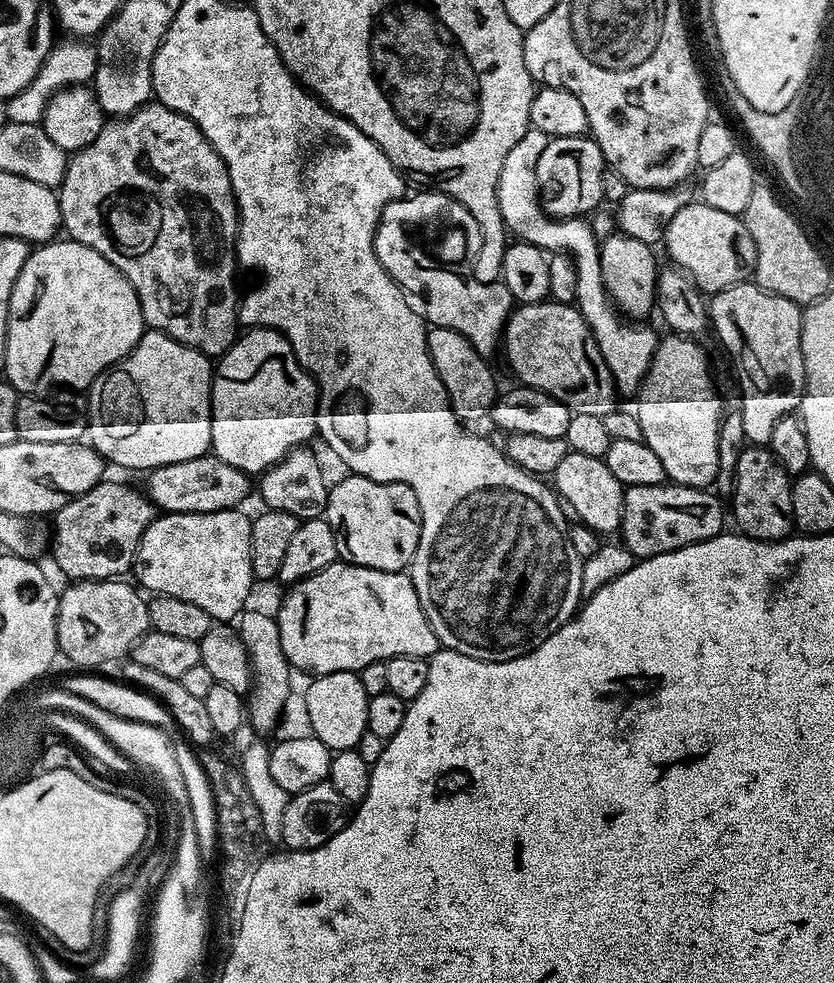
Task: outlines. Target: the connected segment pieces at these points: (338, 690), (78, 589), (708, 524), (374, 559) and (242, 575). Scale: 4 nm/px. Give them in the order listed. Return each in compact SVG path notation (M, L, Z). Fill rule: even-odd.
M331 672L325 676L316 676L313 684L304 692L304 712L308 715L311 735L316 736L333 753L355 749L362 734L368 730L368 695L362 686L359 675L354 672Z
M113 578L111 580L77 580L75 582L69 583L68 589L65 592L61 591L59 593L56 602L56 646L61 657L65 656L72 664L77 664L77 669L80 670L96 670L99 666L107 665L110 660L118 660L127 657L131 653L132 647L136 644L136 639L139 636L144 635L145 632L149 631L150 625L148 622L148 600L145 599L143 595L131 583L127 584L127 579L124 578Z
M665 482L658 486L624 488L624 501L620 507L619 539L636 558L666 554L682 550L691 544L706 542L725 531L726 508L720 503L721 497L715 491L691 488L689 484Z
M348 474L345 477L345 480L329 487L326 505L326 519L330 530L334 530L339 559L383 572L404 572L412 563L414 550L418 550L420 537L420 507L414 490L405 484L374 482L363 474Z
M227 508L221 512L157 515L136 551L135 583L148 594L194 602L194 606L206 610L213 621L235 621L245 611L247 604L244 603L254 585L250 566L252 521L242 513L235 508Z

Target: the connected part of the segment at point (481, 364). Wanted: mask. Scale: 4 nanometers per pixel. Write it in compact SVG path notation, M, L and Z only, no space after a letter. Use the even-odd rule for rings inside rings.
M428 328L428 353L434 362L434 370L448 395L448 402L461 418L480 416L489 411L498 399L496 380L492 377L489 361L474 350L472 343L462 334L449 328Z

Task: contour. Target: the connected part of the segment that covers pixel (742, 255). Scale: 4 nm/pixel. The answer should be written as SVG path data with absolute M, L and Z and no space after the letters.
M689 202L674 214L674 218L670 218L662 247L668 251L672 259L669 261L684 269L704 294L715 294L747 281L756 266L756 247L743 219L714 210L714 206L703 202Z

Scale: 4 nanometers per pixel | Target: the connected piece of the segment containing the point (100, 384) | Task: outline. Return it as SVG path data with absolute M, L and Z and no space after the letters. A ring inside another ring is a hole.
M145 331L123 360L97 376L87 389L87 439L105 461L124 468L161 468L174 462L209 455L212 446L212 373L214 364L196 348L186 346L165 332Z

